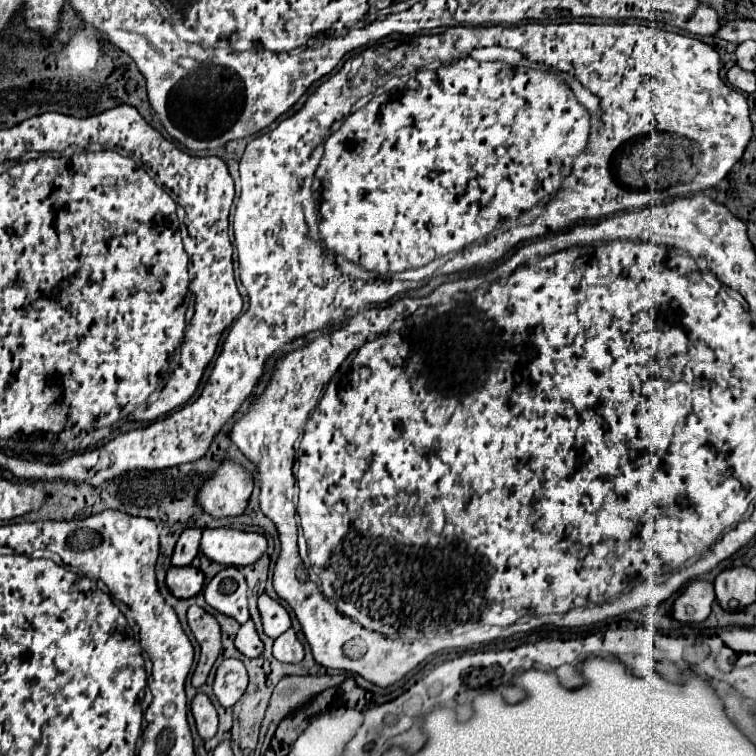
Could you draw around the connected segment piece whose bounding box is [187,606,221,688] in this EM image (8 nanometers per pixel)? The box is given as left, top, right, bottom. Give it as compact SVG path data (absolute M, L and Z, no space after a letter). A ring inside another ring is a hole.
M191 606L187 612L187 620L191 626L191 632L201 644L201 658L197 664L197 670L191 678L191 684L195 688L203 686L207 682L207 676L221 654L221 626L217 618L209 612L205 612L201 606Z

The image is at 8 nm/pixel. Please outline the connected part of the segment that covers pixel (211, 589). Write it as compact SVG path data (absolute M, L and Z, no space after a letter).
M223 568L203 590L209 606L235 618L237 622L247 622L251 618L247 604L247 582L239 568Z

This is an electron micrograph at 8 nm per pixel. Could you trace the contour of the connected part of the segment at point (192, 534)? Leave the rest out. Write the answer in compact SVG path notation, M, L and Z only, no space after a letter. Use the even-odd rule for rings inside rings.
M187 528L175 546L175 552L171 558L173 566L191 564L199 552L199 542L201 542L201 528Z

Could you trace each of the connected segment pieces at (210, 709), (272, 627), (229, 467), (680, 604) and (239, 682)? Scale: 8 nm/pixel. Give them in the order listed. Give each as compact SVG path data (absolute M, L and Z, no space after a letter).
M197 694L191 702L191 712L197 724L197 732L203 740L209 740L217 734L217 710L205 694Z
M261 594L259 596L259 612L263 618L263 628L265 634L271 638L277 638L279 634L283 634L285 630L291 628L291 618L289 612L271 596Z
M225 462L197 494L199 504L215 518L243 514L253 490L253 476L237 464Z
M693 580L685 588L685 592L675 600L673 616L681 622L703 622L709 616L713 602L713 584L707 580Z
M227 658L217 668L217 676L213 682L213 692L221 706L229 708L239 702L247 688L247 670L245 664L237 658Z

